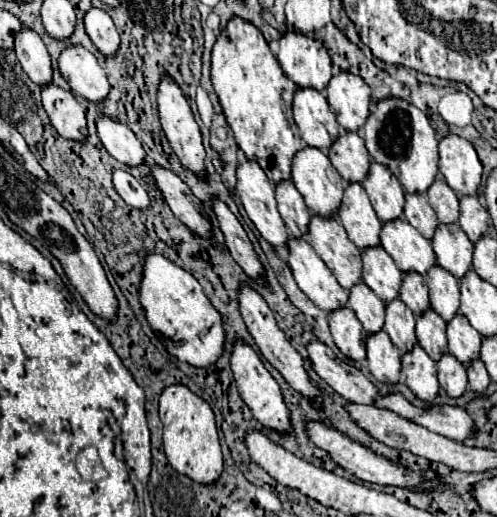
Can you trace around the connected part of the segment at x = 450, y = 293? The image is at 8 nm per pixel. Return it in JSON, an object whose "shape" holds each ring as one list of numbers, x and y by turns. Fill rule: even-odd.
{"shape":[[434,264,426,272,426,284,430,288,432,308,448,322,454,318,460,306,460,280,442,266]]}

